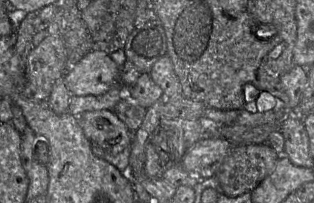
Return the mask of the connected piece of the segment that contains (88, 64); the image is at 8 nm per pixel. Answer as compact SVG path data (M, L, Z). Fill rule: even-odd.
M91 50L70 66L64 77L67 90L72 95L101 95L120 84L120 69L110 54Z

